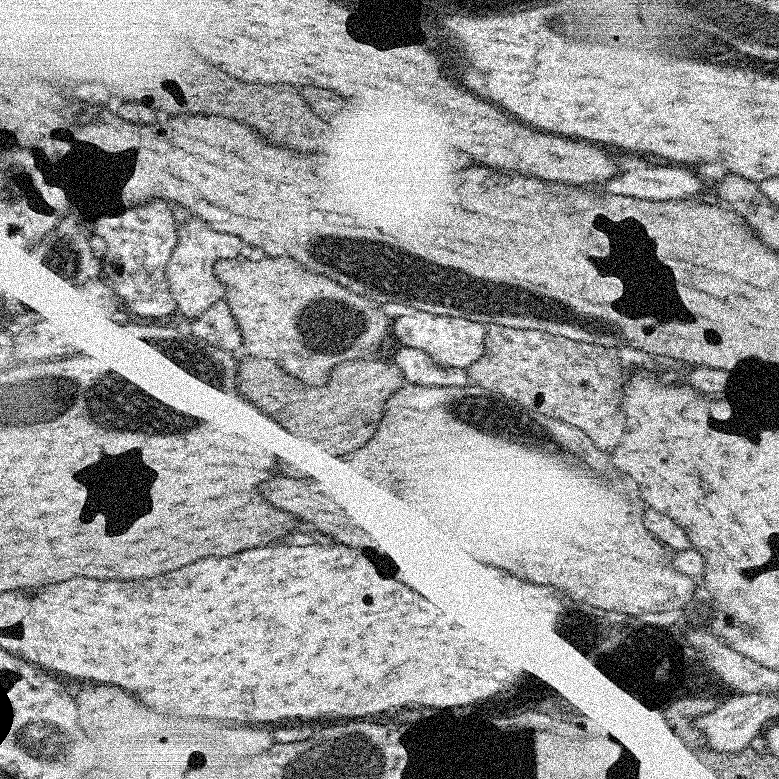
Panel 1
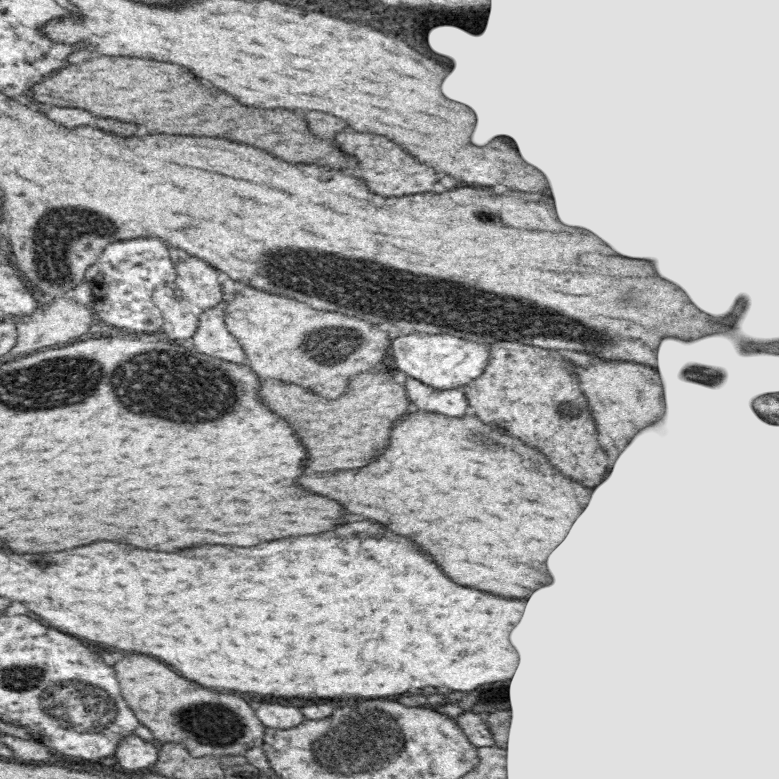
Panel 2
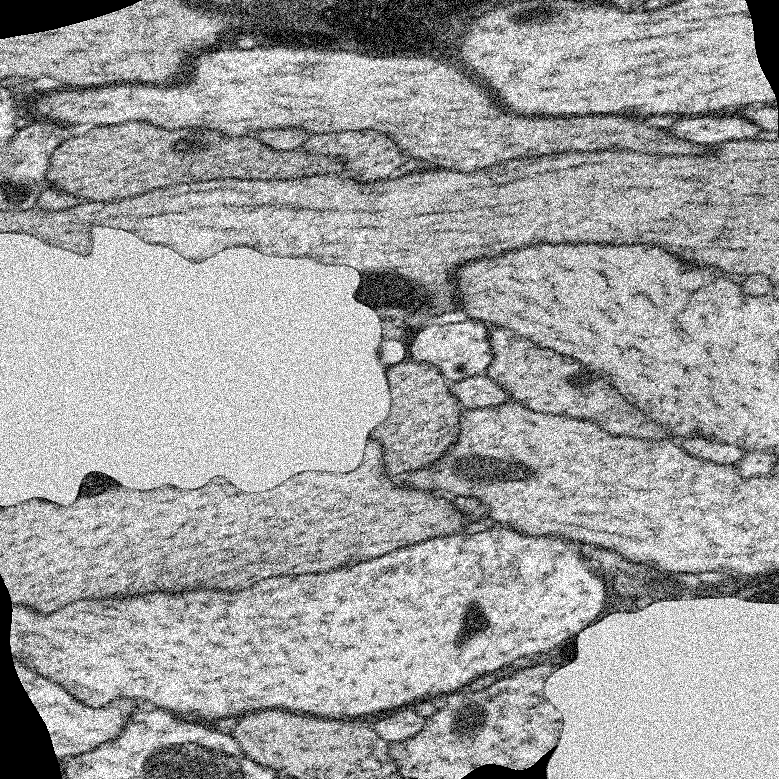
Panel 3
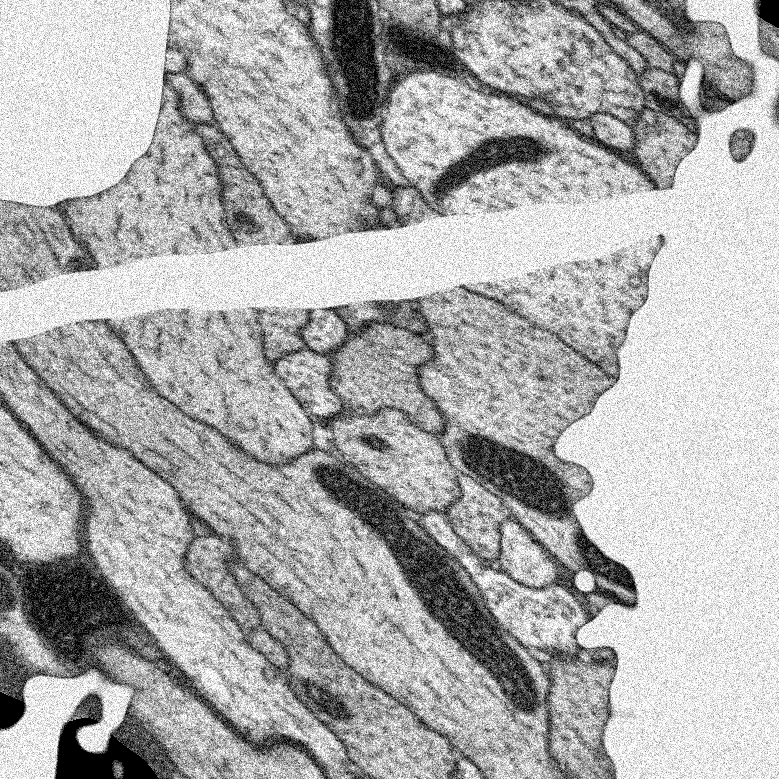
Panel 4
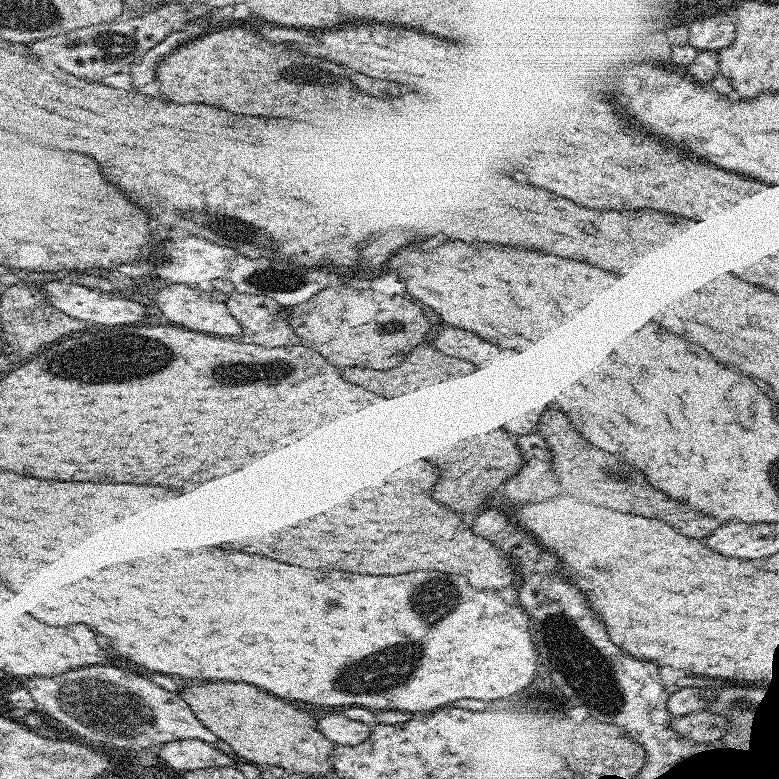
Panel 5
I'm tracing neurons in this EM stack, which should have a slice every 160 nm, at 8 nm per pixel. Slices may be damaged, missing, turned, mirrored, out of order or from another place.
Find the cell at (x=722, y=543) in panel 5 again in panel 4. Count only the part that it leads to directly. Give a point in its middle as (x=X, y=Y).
(x=196, y=107)

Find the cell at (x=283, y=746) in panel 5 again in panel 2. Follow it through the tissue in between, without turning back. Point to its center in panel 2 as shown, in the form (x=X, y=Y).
(x=211, y=724)

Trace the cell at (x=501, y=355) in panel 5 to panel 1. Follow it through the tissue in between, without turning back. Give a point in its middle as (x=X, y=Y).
(x=456, y=342)

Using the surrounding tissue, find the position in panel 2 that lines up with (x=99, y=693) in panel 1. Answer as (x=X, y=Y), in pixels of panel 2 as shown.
(x=124, y=659)

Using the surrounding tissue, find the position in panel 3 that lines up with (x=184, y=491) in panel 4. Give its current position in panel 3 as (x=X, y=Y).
(x=466, y=177)

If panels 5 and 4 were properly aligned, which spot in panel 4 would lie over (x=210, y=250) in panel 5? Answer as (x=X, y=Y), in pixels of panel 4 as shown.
(x=477, y=594)

